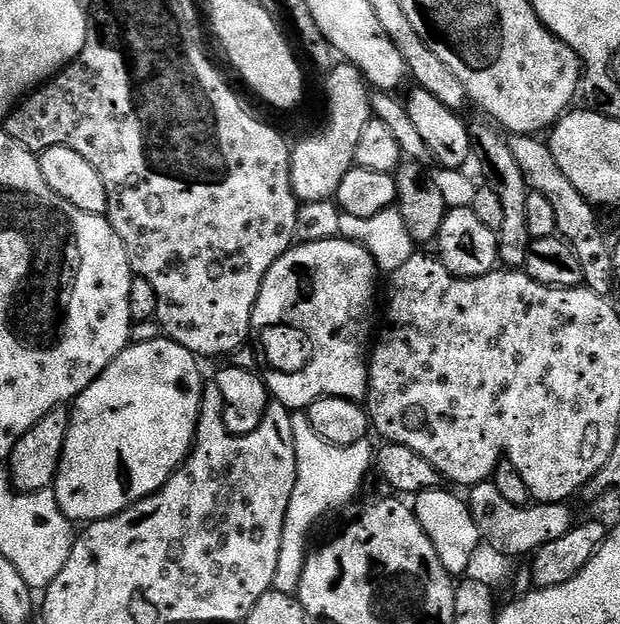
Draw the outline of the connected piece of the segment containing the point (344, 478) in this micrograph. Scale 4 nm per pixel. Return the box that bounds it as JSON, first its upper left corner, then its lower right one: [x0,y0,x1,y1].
[273,413,375,595]

